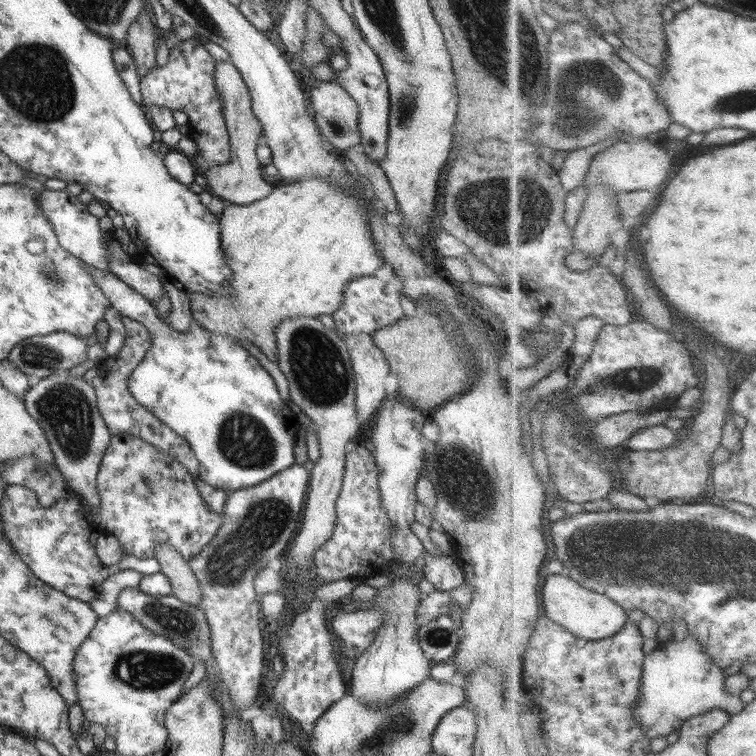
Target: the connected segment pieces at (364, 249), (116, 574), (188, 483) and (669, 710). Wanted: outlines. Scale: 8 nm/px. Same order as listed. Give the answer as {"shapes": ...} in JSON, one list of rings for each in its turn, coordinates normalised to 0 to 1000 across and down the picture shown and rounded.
{"shapes":[[[[468,228],[468,233],[474,235],[474,245],[478,247],[475,253],[472,249],[467,249],[468,254],[456,251],[456,249],[448,249],[448,246],[437,239],[437,237],[429,237],[429,234],[410,234],[402,237],[397,241],[377,245],[374,242],[365,242],[356,259],[352,259],[348,265],[341,265],[341,267],[332,269],[331,271],[304,271],[299,270],[294,286],[291,286],[291,300],[292,300],[292,313],[294,329],[296,331],[300,345],[303,345],[303,352],[306,353],[308,365],[304,365],[304,386],[302,389],[280,389],[280,392],[272,392],[272,389],[265,389],[262,386],[249,386],[251,392],[251,410],[257,419],[257,429],[263,430],[266,434],[275,437],[280,442],[287,444],[302,444],[308,447],[319,455],[321,448],[327,448],[336,458],[344,460],[344,463],[352,468],[352,471],[360,476],[360,479],[368,479],[368,459],[365,455],[365,447],[362,443],[362,437],[366,435],[368,429],[373,429],[378,422],[392,422],[399,419],[418,419],[423,415],[439,415],[442,410],[447,410],[452,405],[452,397],[455,390],[455,381],[460,373],[476,368],[476,365],[495,365],[495,361],[504,356],[509,351],[509,344],[504,336],[501,336],[501,329],[497,327],[497,319],[495,319],[493,307],[491,307],[491,288],[488,288],[488,282],[491,278],[499,278],[497,270],[491,270],[491,263],[499,266],[496,261],[496,254],[489,246],[488,238]]],[[[176,754],[148,755],[147,761],[132,771],[132,786],[127,794],[120,794],[118,800],[131,816],[139,816],[156,803],[155,794],[159,783],[169,775],[183,775],[189,759]]],[[[153,573],[147,575],[146,587],[143,593],[138,597],[135,608],[132,611],[132,618],[127,631],[127,651],[130,651],[130,659],[132,659],[132,665],[130,665],[130,675],[119,675],[122,679],[128,679],[128,683],[122,685],[123,696],[128,700],[130,705],[136,705],[140,708],[152,709],[164,725],[165,733],[175,733],[180,738],[201,738],[204,735],[204,725],[206,720],[225,720],[228,725],[231,725],[241,733],[243,741],[250,742],[257,738],[282,712],[288,704],[291,696],[294,696],[296,681],[295,679],[284,677],[275,671],[275,667],[267,660],[262,646],[259,644],[258,635],[261,631],[254,628],[246,619],[237,611],[235,607],[230,607],[228,602],[222,599],[214,599],[204,591],[204,589],[185,581],[185,578],[179,578],[169,573]]],[[[911,840],[903,848],[882,851],[881,857],[856,865],[848,923],[840,931],[841,950],[860,978],[881,979],[897,963],[902,966],[907,954],[944,938],[955,937],[974,946],[991,934],[979,918],[964,915],[960,884],[944,874],[926,843]]]]}

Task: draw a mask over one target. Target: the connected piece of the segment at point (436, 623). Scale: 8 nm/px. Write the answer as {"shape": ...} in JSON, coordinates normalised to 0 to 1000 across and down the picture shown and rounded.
{"shape":[[[585,812],[563,827],[558,827],[552,839],[556,857],[563,869],[581,877],[597,873],[604,864],[607,852],[604,832],[601,820],[593,812]]]}

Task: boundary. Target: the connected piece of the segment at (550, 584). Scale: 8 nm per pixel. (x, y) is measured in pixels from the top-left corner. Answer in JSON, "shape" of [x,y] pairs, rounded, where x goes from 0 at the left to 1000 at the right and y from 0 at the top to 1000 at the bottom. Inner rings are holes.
{"shape":[[[733,759],[725,765],[728,767],[721,767],[722,775],[717,776],[720,812],[743,824],[765,843],[780,847],[810,844],[825,833],[833,823],[833,808],[828,803],[802,786],[770,775],[770,771],[757,765],[754,759]]]}

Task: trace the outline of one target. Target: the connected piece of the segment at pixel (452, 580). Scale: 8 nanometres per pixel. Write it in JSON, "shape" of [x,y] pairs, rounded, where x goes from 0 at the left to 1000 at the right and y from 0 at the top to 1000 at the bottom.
{"shape":[[[562,729],[558,737],[562,743],[561,765],[573,772],[577,780],[593,783],[615,770],[612,754],[598,735],[577,737]]]}

